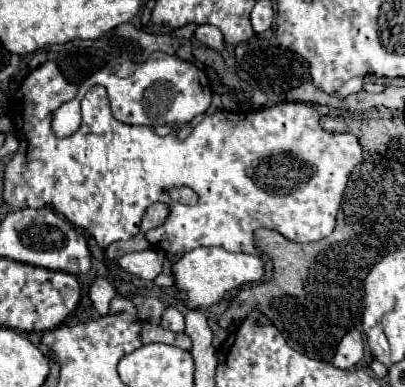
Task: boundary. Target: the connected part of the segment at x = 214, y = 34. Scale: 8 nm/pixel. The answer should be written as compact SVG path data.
M204 24L204 26L200 26L200 28L196 30L194 36L196 36L204 46L208 46L208 48L212 48L212 50L216 50L216 52L222 52L222 50L226 48L224 36L222 36L222 32L220 32L216 26Z

